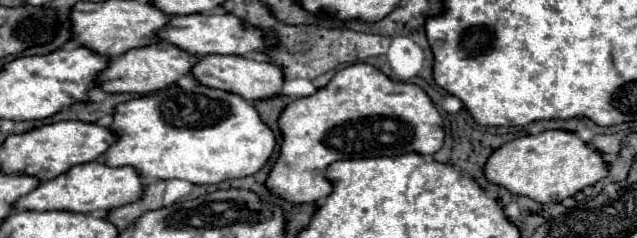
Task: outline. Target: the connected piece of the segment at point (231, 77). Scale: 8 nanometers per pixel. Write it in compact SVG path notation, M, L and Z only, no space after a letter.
M204 55L204 57L200 57L200 61L196 61L196 69L192 69L192 77L200 85L236 93L236 95L244 97L246 101L260 101L260 99L274 97L284 83L282 71L276 65L272 65L268 61L246 59L240 55Z

